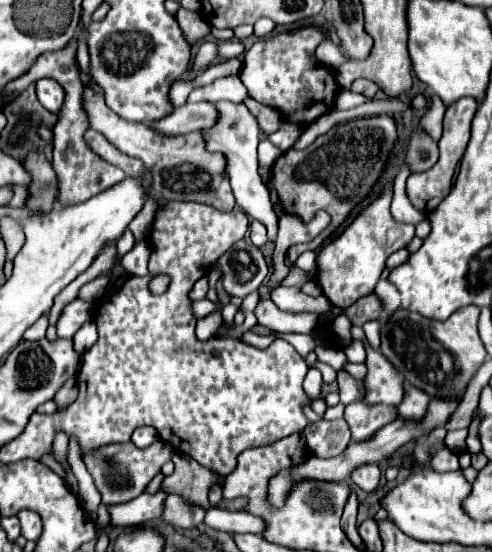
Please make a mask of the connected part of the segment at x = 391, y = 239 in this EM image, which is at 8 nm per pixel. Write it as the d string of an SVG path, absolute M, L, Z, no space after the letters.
M387 183L383 187L383 193L377 201L373 201L333 243L323 247L317 257L317 281L323 289L323 293L329 297L329 301L341 309L351 307L359 297L365 297L375 291L377 281L381 279L381 273L385 269L385 261L391 253L407 247L411 239L415 237L413 225L401 225L397 223L391 213L391 195L393 195L393 183Z

